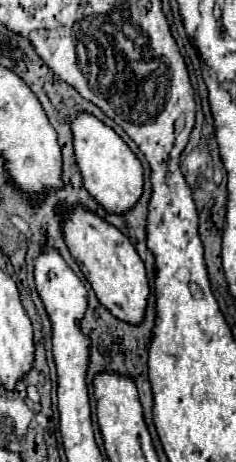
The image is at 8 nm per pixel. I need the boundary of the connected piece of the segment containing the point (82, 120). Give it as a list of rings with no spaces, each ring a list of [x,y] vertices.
[[[77,113],[71,121],[73,147],[85,189],[111,213],[125,213],[143,193],[143,167],[129,145],[93,113]]]

